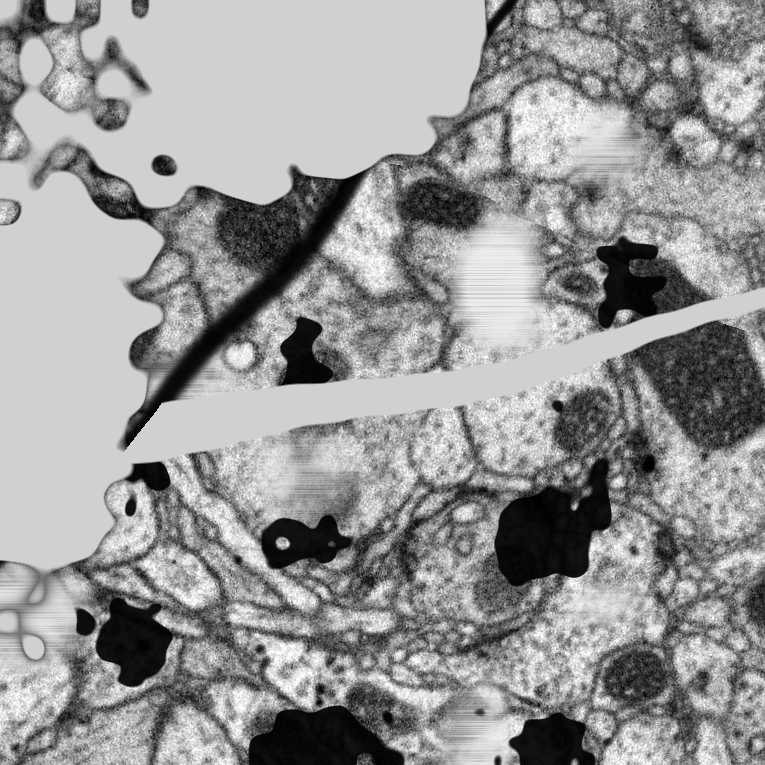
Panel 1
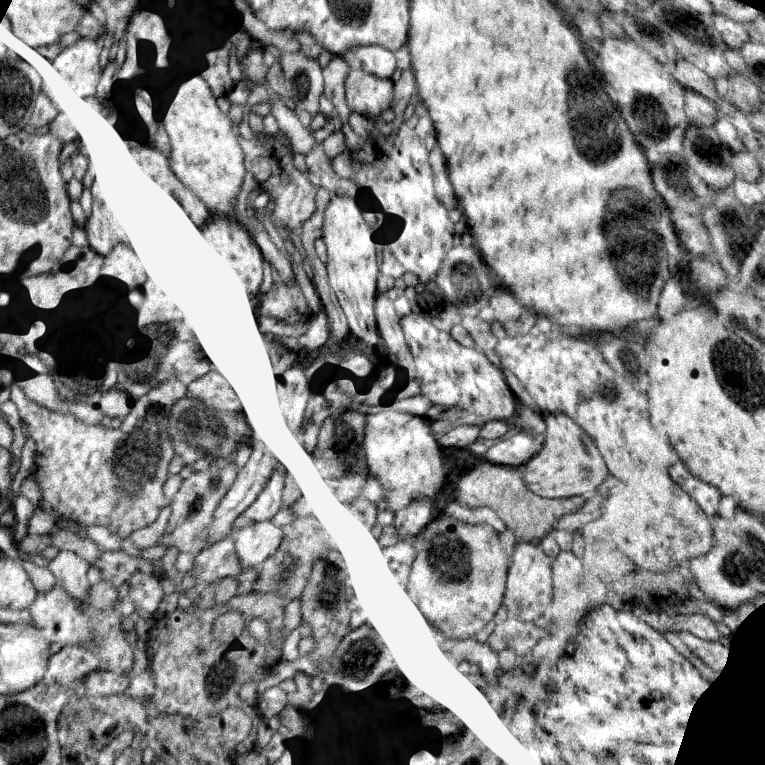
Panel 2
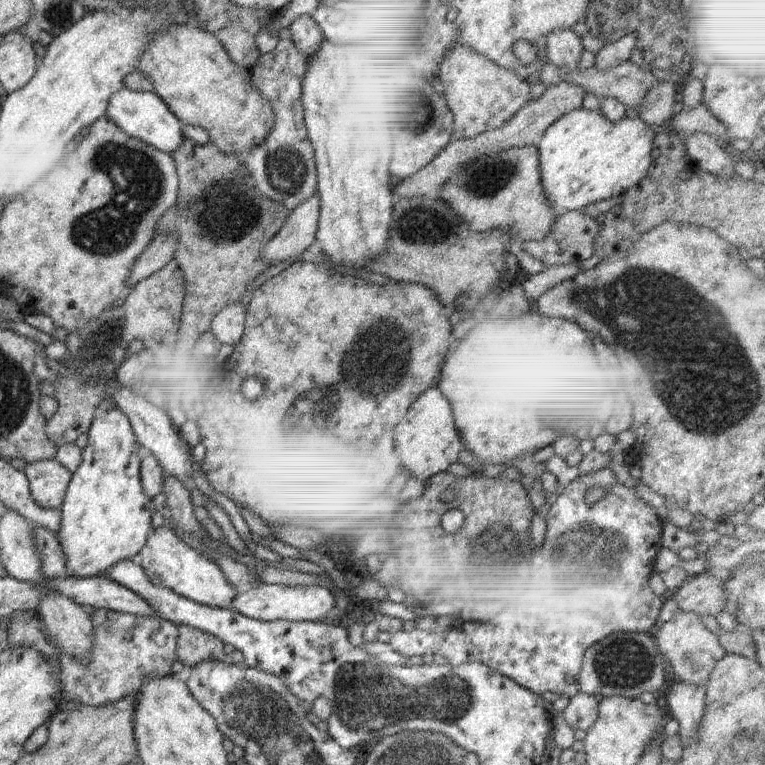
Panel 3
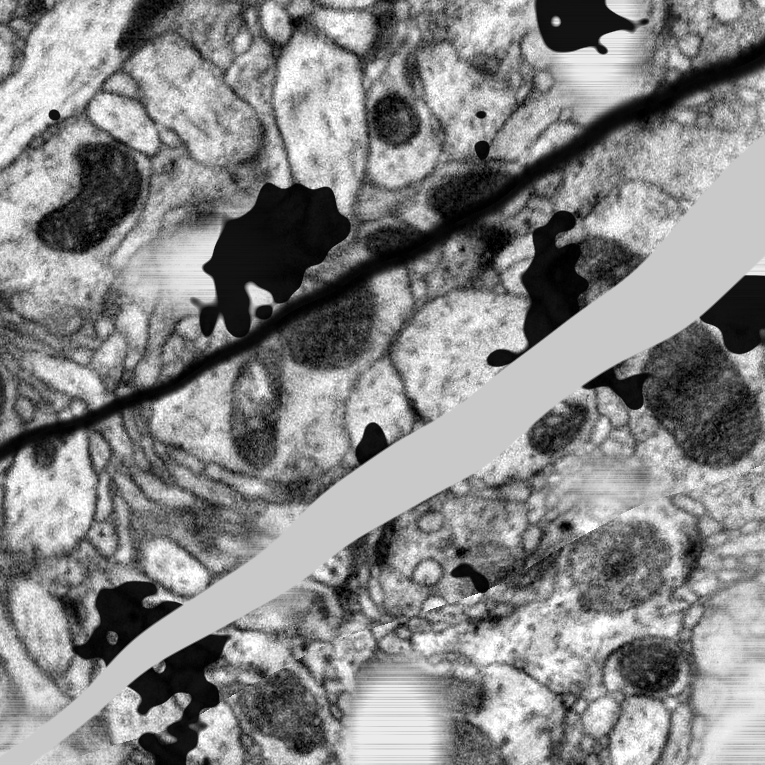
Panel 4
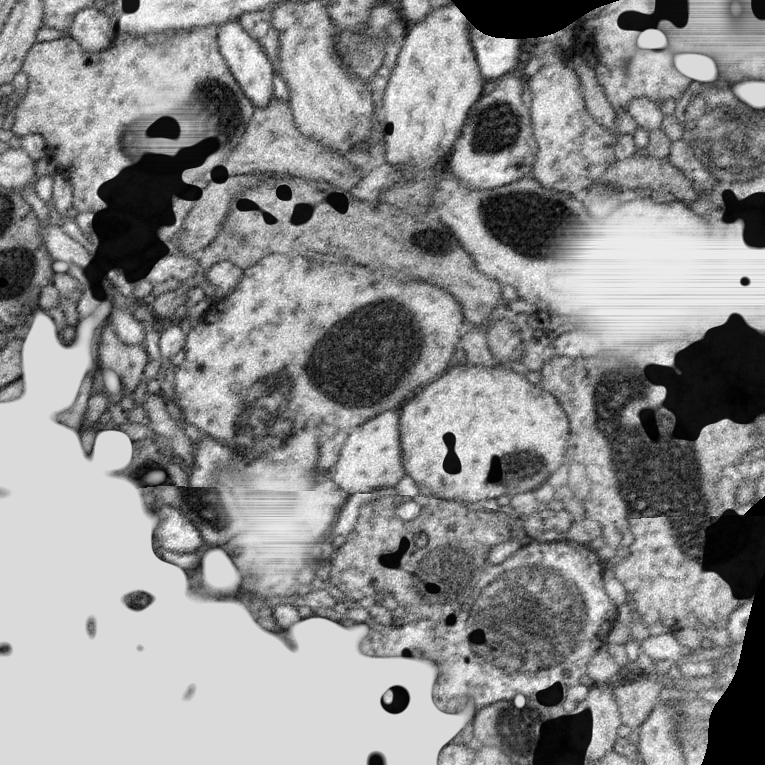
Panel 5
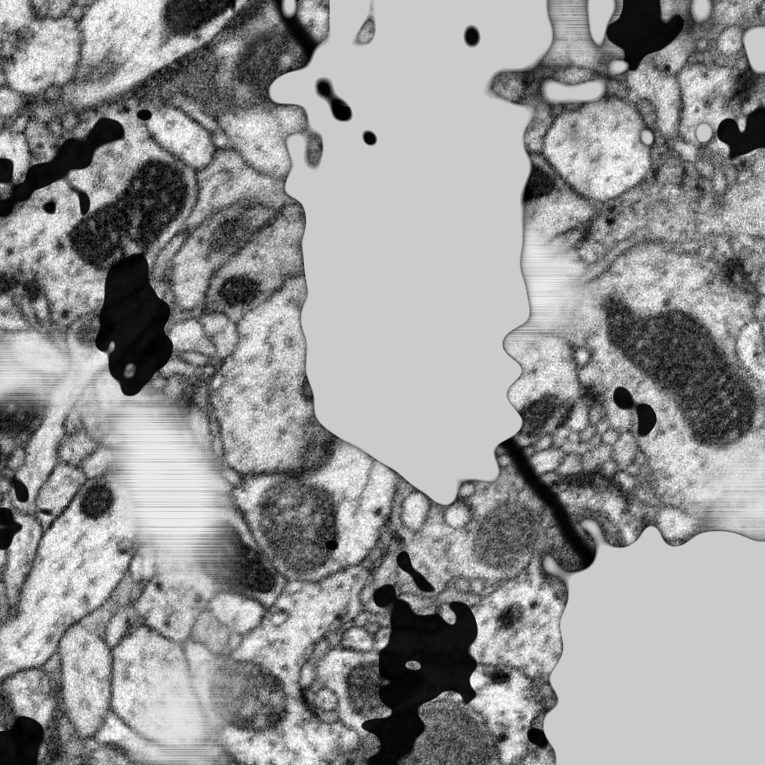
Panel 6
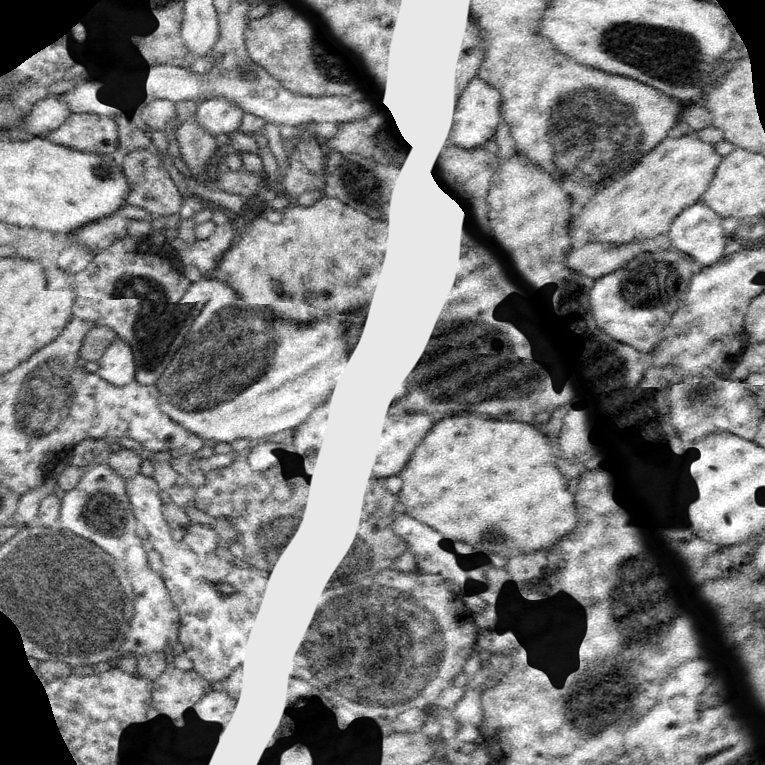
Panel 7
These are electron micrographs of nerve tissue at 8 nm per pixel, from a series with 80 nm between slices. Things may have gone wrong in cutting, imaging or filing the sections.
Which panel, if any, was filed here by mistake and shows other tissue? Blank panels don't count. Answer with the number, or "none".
2

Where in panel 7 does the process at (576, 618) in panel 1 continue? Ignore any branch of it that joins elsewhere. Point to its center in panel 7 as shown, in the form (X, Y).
(387, 644)

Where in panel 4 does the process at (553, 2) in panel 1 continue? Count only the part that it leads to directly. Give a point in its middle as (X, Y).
(539, 50)

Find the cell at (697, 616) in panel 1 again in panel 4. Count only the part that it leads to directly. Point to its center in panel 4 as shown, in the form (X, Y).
(744, 601)

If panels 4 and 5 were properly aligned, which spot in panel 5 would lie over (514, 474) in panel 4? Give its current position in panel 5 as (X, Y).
(462, 496)

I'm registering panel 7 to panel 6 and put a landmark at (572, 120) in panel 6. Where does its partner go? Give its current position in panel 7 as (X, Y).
(734, 444)

